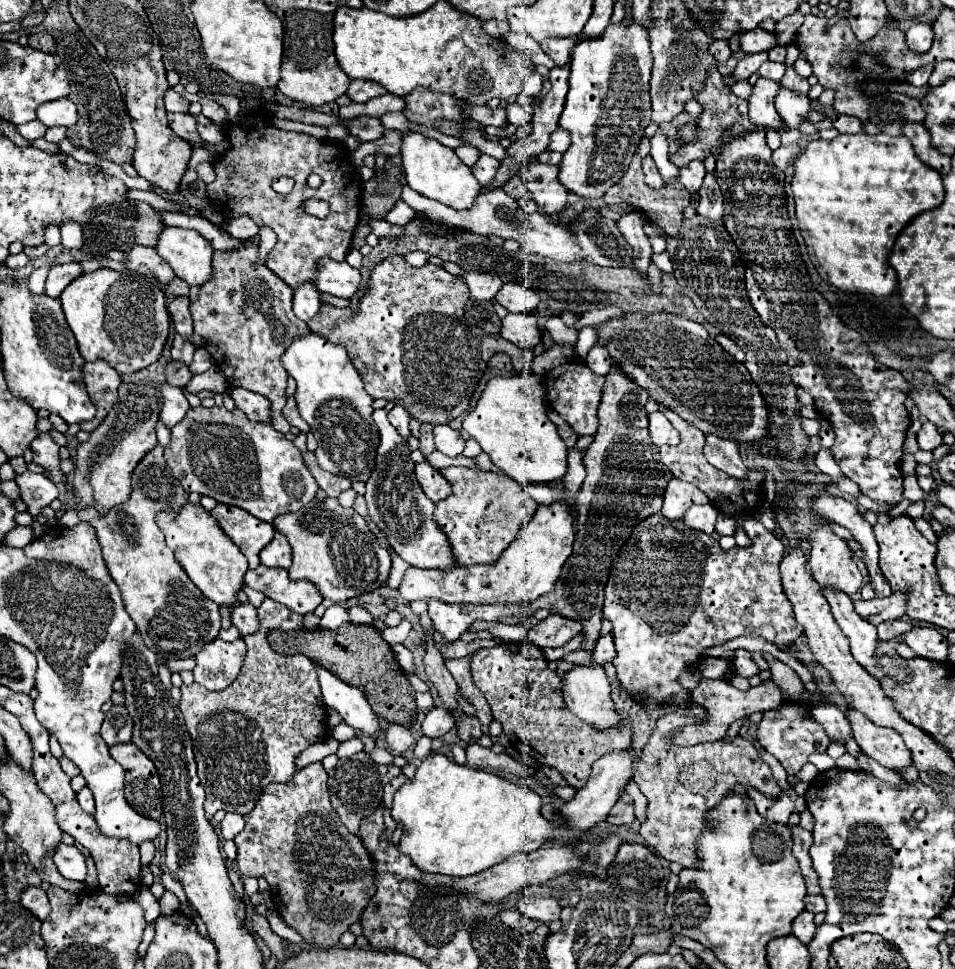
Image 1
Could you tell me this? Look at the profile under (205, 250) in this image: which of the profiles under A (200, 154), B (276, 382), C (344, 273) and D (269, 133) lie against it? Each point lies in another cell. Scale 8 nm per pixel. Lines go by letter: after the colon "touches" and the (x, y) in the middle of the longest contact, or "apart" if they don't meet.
A: apart
B: touches (210, 268)
C: apart
D: apart

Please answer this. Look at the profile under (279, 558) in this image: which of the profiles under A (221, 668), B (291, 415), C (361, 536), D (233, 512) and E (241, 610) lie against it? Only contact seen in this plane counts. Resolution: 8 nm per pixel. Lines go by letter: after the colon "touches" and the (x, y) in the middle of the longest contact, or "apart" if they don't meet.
A: apart
B: apart
C: touches (289, 545)
D: touches (265, 546)
E: apart

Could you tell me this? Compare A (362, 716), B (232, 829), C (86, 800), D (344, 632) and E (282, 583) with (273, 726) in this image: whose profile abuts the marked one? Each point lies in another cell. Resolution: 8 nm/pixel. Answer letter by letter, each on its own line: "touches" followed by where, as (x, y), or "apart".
A: touches (319, 686)
B: touches (237, 813)
C: apart
D: touches (287, 654)
E: touches (284, 605)

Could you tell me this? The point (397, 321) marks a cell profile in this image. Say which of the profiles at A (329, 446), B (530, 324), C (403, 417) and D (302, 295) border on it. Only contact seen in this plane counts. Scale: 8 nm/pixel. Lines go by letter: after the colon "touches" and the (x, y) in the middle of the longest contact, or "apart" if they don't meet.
A: touches (349, 359)
B: touches (514, 343)
C: touches (405, 407)
D: touches (318, 313)

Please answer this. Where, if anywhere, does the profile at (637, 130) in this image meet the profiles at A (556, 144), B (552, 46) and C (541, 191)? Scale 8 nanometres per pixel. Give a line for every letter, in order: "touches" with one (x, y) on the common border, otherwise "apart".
A: touches (570, 138)
B: touches (570, 50)
C: touches (560, 181)

